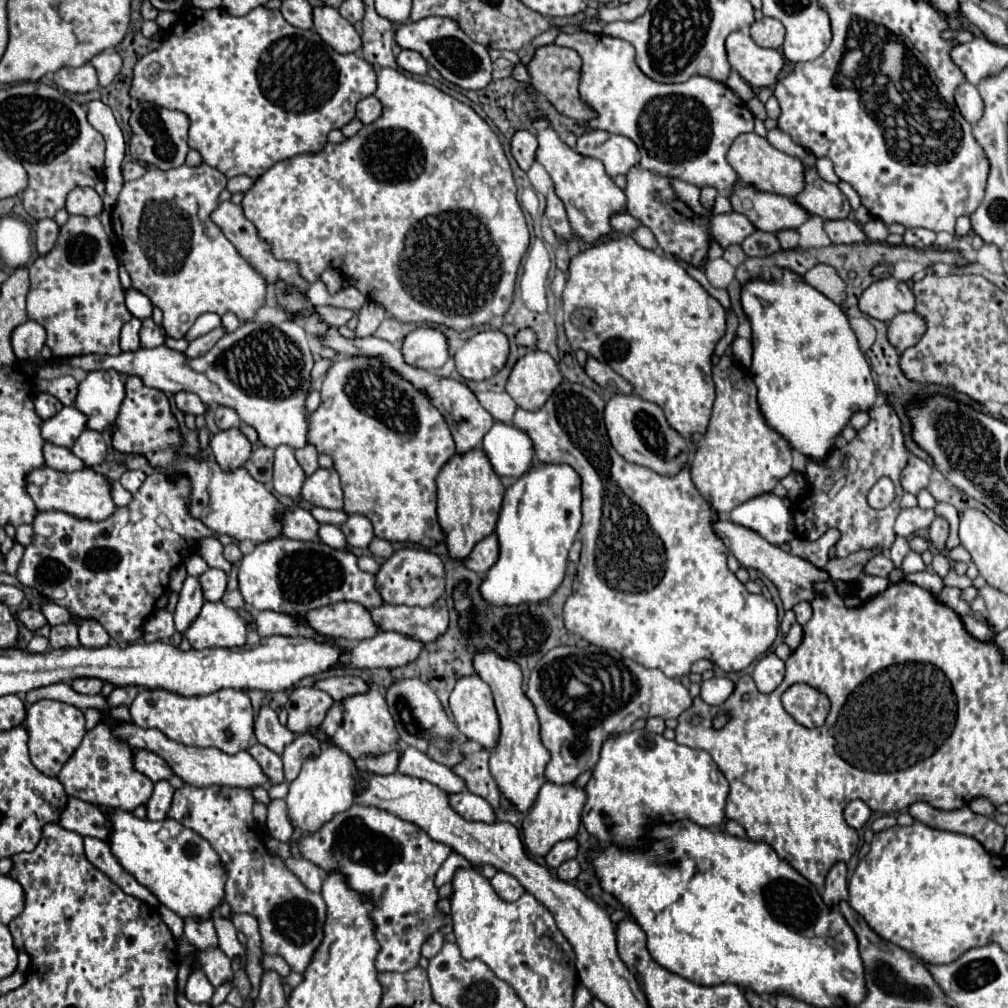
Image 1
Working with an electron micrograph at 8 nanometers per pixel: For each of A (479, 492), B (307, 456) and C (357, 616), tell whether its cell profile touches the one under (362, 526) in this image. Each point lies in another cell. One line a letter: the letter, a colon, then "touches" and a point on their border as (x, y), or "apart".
A: apart
B: apart
C: apart

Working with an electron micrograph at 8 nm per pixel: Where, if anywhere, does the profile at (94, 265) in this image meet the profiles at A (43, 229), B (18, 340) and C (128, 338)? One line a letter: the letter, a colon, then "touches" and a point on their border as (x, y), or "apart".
A: touches (53, 245)
B: touches (43, 328)
C: touches (119, 332)

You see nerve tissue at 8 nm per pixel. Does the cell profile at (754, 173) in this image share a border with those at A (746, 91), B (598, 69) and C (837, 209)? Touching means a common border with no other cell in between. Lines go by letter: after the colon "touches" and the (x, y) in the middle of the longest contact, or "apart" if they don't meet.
A: apart
B: touches (729, 149)
C: touches (804, 182)

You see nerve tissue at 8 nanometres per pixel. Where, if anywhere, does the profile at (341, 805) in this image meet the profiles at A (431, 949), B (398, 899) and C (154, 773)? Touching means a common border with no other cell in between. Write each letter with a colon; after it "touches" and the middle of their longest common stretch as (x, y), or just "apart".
A: apart
B: touches (325, 823)
C: apart

